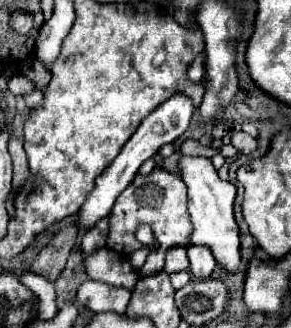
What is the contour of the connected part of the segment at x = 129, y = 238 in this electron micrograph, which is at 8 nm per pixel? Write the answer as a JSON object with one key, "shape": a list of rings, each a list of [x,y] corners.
{"shape":[[[161,167],[153,169],[149,175],[137,175],[131,185],[119,195],[111,215],[109,215],[109,237],[107,247],[117,251],[119,255],[131,255],[141,249],[141,243],[135,239],[135,229],[147,223],[159,243],[159,251],[151,251],[145,265],[141,267],[141,275],[153,275],[157,269],[163,269],[163,251],[173,245],[189,245],[191,221],[187,215],[187,187],[179,175],[173,175]]]}

